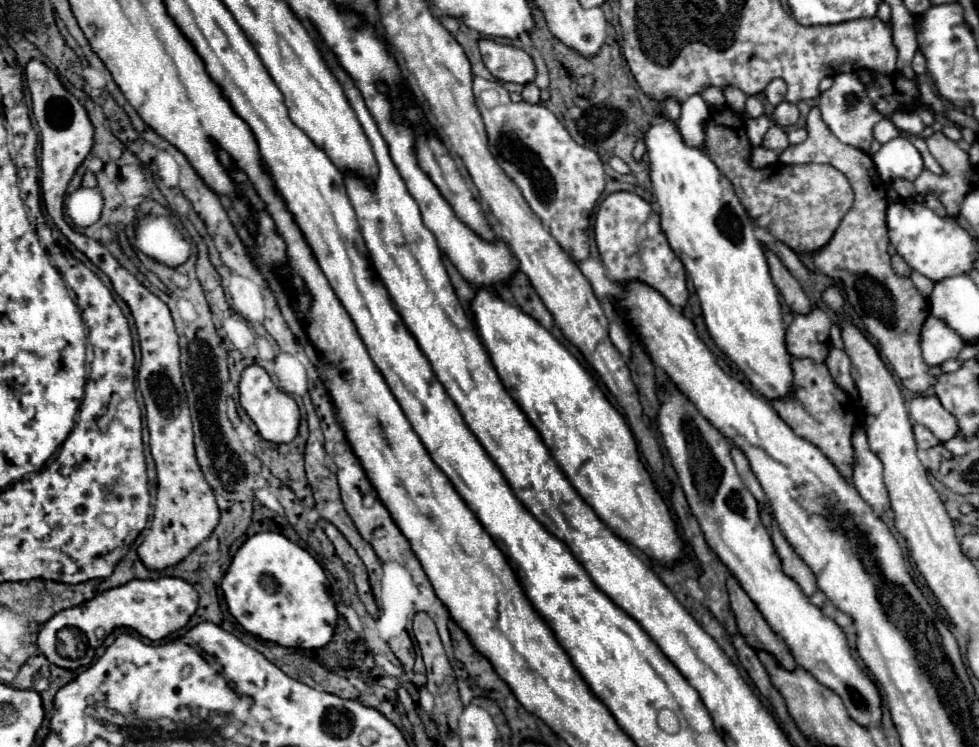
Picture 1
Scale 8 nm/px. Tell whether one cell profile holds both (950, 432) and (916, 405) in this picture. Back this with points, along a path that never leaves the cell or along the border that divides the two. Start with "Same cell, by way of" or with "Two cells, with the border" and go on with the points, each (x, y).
Same cell, by way of (933, 416)

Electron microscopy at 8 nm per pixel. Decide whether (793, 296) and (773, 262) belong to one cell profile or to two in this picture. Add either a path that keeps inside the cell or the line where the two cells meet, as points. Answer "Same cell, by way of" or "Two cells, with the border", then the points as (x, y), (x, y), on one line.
Same cell, by way of (782, 279)

